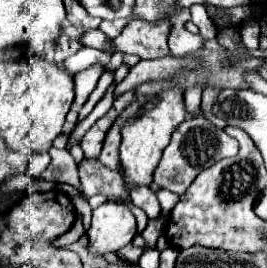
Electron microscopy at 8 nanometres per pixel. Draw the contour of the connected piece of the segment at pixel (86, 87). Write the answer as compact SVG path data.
M94 64L94 66L90 66L84 72L78 72L74 76L74 80L76 80L76 100L72 104L74 112L80 112L80 108L88 100L90 92L96 88L96 82L102 76L102 72L104 72L104 64Z

